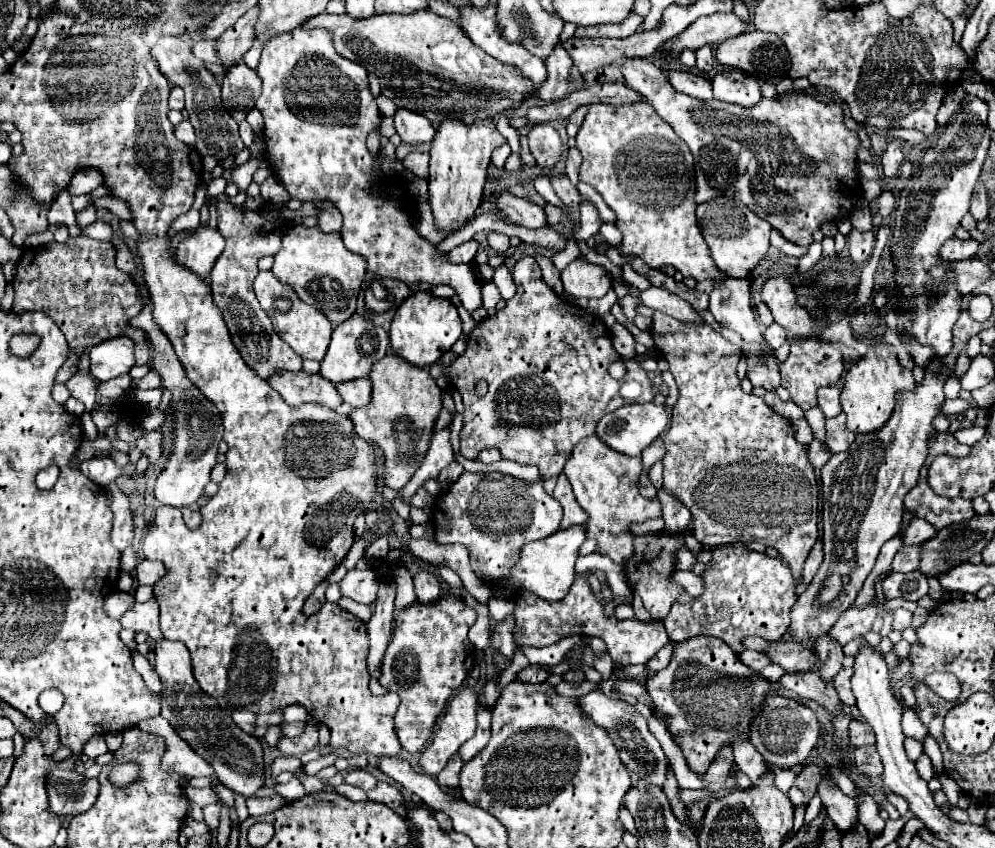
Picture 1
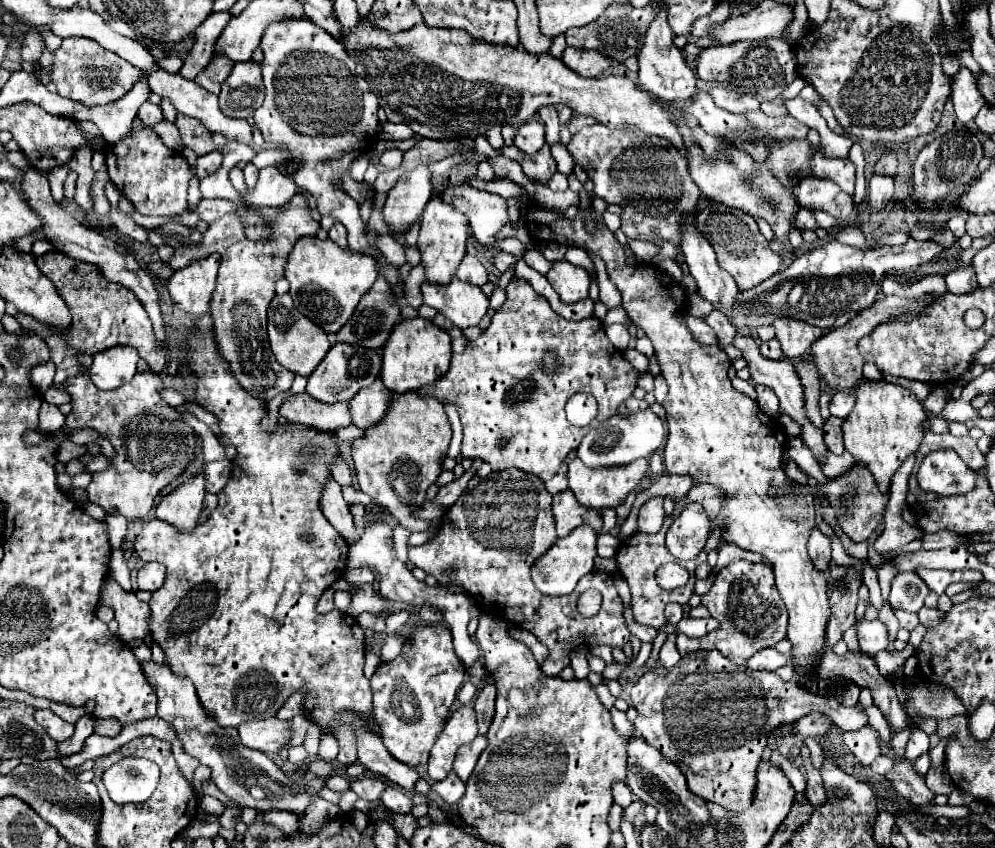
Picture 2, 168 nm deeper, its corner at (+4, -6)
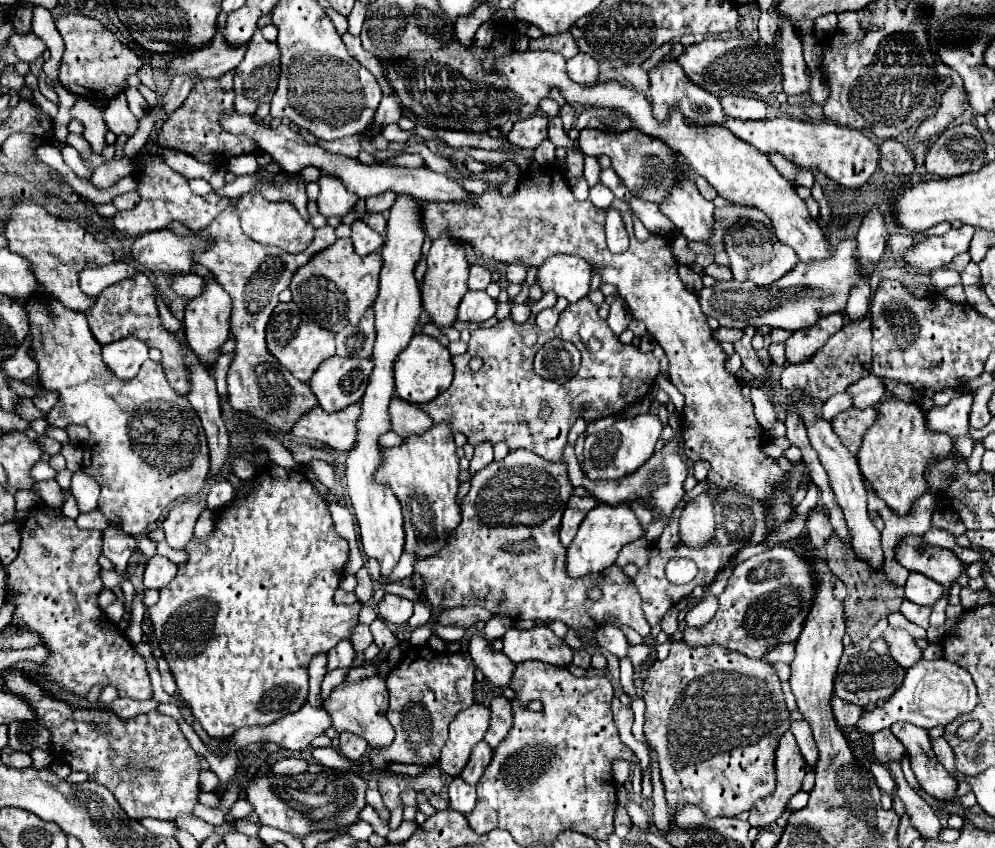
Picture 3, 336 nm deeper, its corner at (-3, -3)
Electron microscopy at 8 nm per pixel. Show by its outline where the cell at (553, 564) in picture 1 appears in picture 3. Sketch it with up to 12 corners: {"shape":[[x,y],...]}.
{"shape":[[599,504],[567,548],[567,574],[615,564],[643,536],[629,504]]}

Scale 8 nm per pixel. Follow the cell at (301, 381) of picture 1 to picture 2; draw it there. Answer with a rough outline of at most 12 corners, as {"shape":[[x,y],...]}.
{"shape":[[308,393],[282,403],[280,417],[322,433],[352,423],[348,403],[326,405]]}

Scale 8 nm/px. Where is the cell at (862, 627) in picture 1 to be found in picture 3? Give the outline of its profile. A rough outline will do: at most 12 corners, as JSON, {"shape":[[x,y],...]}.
{"shape":[[887,628],[881,638],[903,668],[921,658],[907,630]]}

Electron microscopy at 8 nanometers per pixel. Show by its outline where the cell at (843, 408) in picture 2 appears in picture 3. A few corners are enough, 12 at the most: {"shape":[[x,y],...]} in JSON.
{"shape":[[865,376],[847,388],[853,408],[875,406],[885,398],[879,376]]}

